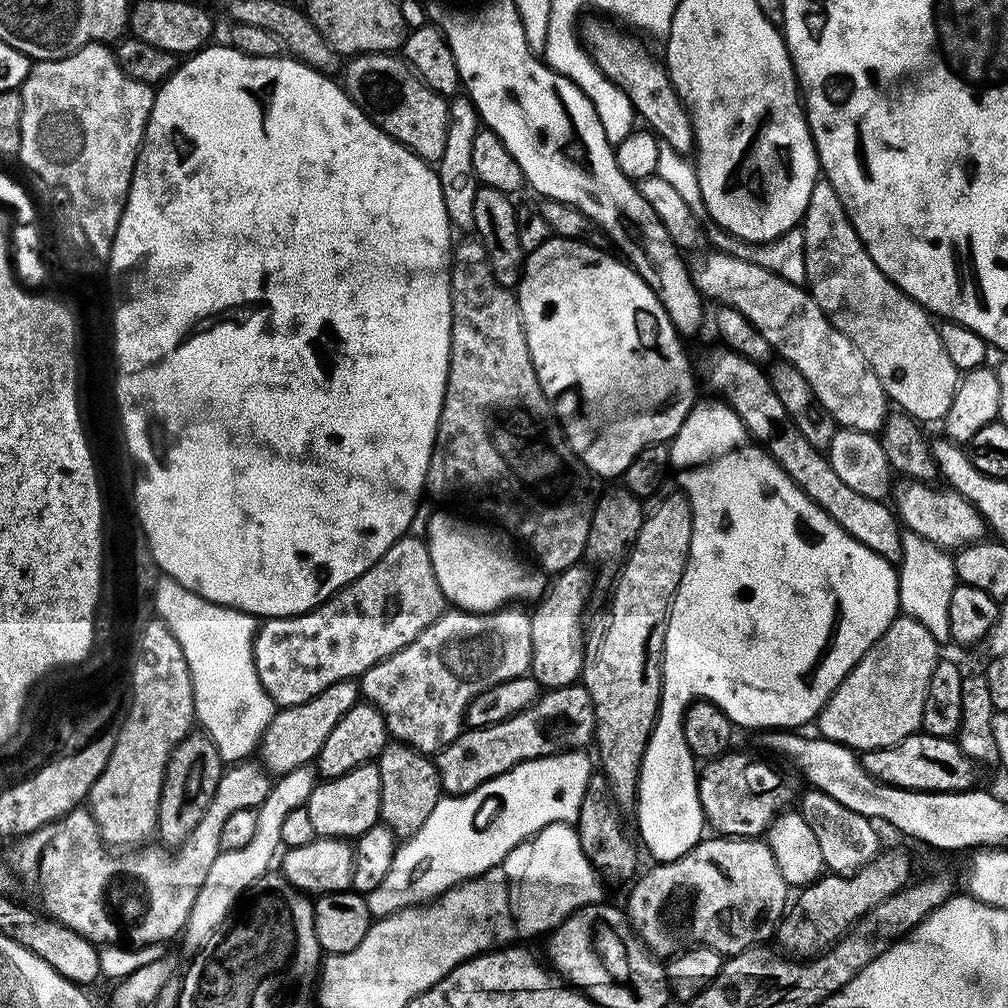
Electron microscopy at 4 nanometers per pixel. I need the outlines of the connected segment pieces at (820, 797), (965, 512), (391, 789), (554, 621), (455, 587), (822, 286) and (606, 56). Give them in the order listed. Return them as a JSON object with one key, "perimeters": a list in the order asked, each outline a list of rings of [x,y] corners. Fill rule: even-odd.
{"perimeters":[[[[808,790],[798,800],[798,810],[806,818],[810,830],[814,830],[814,838],[818,838],[818,847],[822,850],[824,867],[829,873],[838,876],[853,876],[862,870],[875,856],[880,855],[882,845],[876,833],[877,826],[871,819],[847,809],[841,803],[824,792]]],[[[922,480],[900,483],[894,488],[894,512],[907,531],[914,532],[945,550],[959,550],[965,544],[985,539],[986,525],[980,512],[966,498],[962,498],[962,494],[947,486],[941,487],[939,492],[932,488],[936,486]]],[[[392,742],[382,750],[378,763],[382,778],[381,821],[390,826],[396,837],[410,837],[418,830],[422,830],[422,822],[430,818],[430,810],[434,810],[434,806],[442,798],[436,761],[431,755],[419,752],[409,744]]],[[[584,566],[567,568],[553,580],[556,581],[553,584],[551,581],[547,585],[542,599],[535,605],[537,608],[531,609],[530,612],[532,617],[532,667],[530,674],[544,690],[565,688],[581,679],[586,659],[586,651],[584,652],[584,603],[587,602],[588,591],[592,588],[592,576],[584,569]]],[[[440,510],[432,513],[428,523],[426,543],[430,562],[434,566],[434,578],[438,578],[438,586],[445,601],[457,609],[466,612],[496,612],[499,608],[524,602],[520,600],[535,601],[545,591],[546,580],[543,580],[545,577],[535,567],[528,568],[527,562],[516,553],[517,545],[513,537],[499,527],[491,527],[487,528],[484,524],[475,524],[472,520],[463,520],[460,516],[451,516],[450,513]]],[[[817,179],[802,229],[806,287],[827,314],[828,323],[850,338],[899,411],[907,412],[917,422],[943,421],[950,402],[954,402],[958,370],[942,350],[940,329],[929,313],[878,270],[828,180]]],[[[592,14],[588,21],[585,19],[579,25],[578,35],[589,56],[602,70],[602,74],[610,82],[614,82],[630,98],[635,115],[645,120],[647,127],[659,139],[669,143],[674,150],[681,154],[693,151],[696,135],[692,129],[692,120],[688,116],[688,109],[680,103],[678,94],[668,77],[667,67],[659,59],[656,60],[644,49],[644,44],[635,35],[627,31],[619,32],[613,21]]]]}

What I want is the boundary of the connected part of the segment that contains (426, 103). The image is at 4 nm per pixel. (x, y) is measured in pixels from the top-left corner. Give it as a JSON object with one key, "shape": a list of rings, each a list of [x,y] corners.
{"shape":[[[364,52],[351,57],[342,68],[342,87],[349,98],[380,127],[419,160],[438,162],[446,150],[449,101],[422,82],[412,67],[390,52]]]}

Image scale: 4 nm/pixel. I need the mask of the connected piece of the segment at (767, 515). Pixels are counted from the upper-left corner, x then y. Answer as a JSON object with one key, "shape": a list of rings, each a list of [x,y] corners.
{"shape":[[[712,398],[716,400],[701,399],[699,403],[692,407],[690,414],[682,422],[682,426],[678,430],[678,434],[673,436],[670,441],[670,451],[672,453],[671,467],[673,469],[680,468],[680,473],[677,474],[676,480],[679,491],[683,492],[688,497],[690,506],[692,507],[692,537],[690,538],[690,554],[686,562],[686,570],[682,574],[682,582],[678,586],[676,596],[672,599],[672,610],[668,613],[668,629],[664,635],[664,667],[662,669],[662,683],[660,686],[660,713],[656,716],[656,725],[648,739],[646,746],[646,754],[642,758],[642,766],[640,767],[640,781],[636,787],[636,803],[634,805],[634,813],[636,812],[636,828],[640,831],[638,840],[641,845],[648,847],[648,852],[656,862],[663,862],[666,860],[677,860],[682,858],[682,854],[686,854],[694,845],[700,843],[702,837],[706,832],[706,821],[703,815],[698,814],[698,801],[696,799],[696,777],[698,775],[698,761],[693,756],[690,749],[686,746],[684,741],[684,711],[691,706],[694,700],[709,700],[712,704],[717,704],[726,715],[732,719],[733,725],[744,728],[764,728],[763,730],[800,730],[804,727],[803,724],[808,724],[819,717],[820,711],[824,709],[824,704],[832,697],[832,692],[845,678],[850,674],[850,670],[854,670],[854,666],[859,662],[869,650],[878,642],[878,638],[882,638],[882,634],[886,634],[886,630],[891,624],[896,621],[896,617],[900,612],[900,578],[897,569],[894,567],[893,561],[882,558],[878,554],[874,554],[874,550],[870,550],[862,542],[858,542],[850,534],[846,534],[846,530],[842,530],[842,526],[838,526],[838,522],[834,522],[834,518],[830,518],[830,514],[826,510],[822,510],[815,504],[814,501],[808,497],[800,487],[797,486],[792,479],[786,474],[786,470],[782,470],[782,466],[776,459],[771,456],[767,450],[761,445],[755,443],[751,436],[748,435],[746,426],[742,422],[742,418],[738,418],[735,410],[728,407],[723,399]]]}

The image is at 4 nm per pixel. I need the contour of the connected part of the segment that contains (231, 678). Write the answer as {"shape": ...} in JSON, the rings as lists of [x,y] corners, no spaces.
{"shape":[[[163,584],[158,594],[159,615],[165,620],[166,627],[178,638],[182,654],[190,666],[190,678],[196,703],[196,720],[205,736],[209,736],[225,762],[243,762],[257,751],[262,734],[274,715],[272,699],[258,682],[258,674],[252,657],[252,641],[258,627],[257,617],[241,612],[238,608],[226,608],[203,600],[197,592],[174,584]]]}

